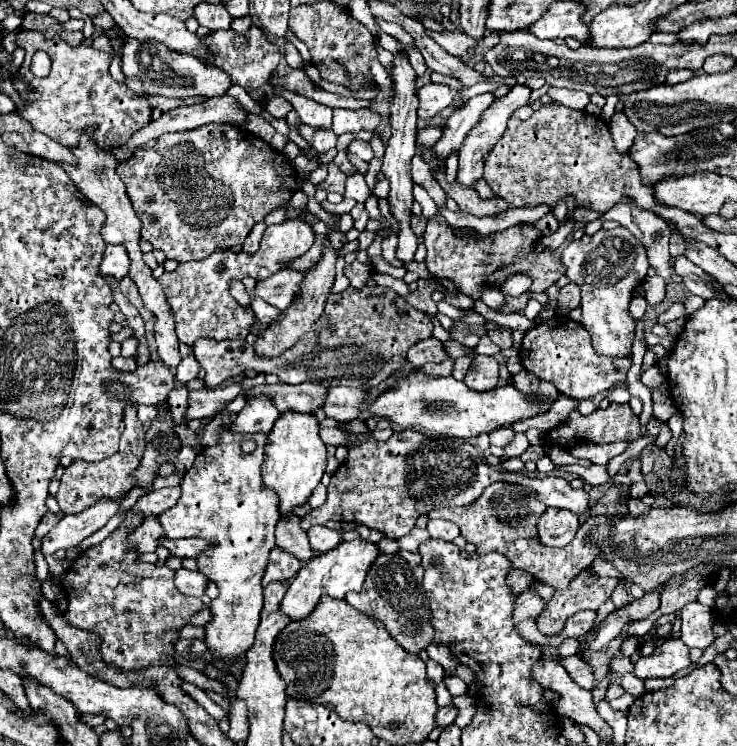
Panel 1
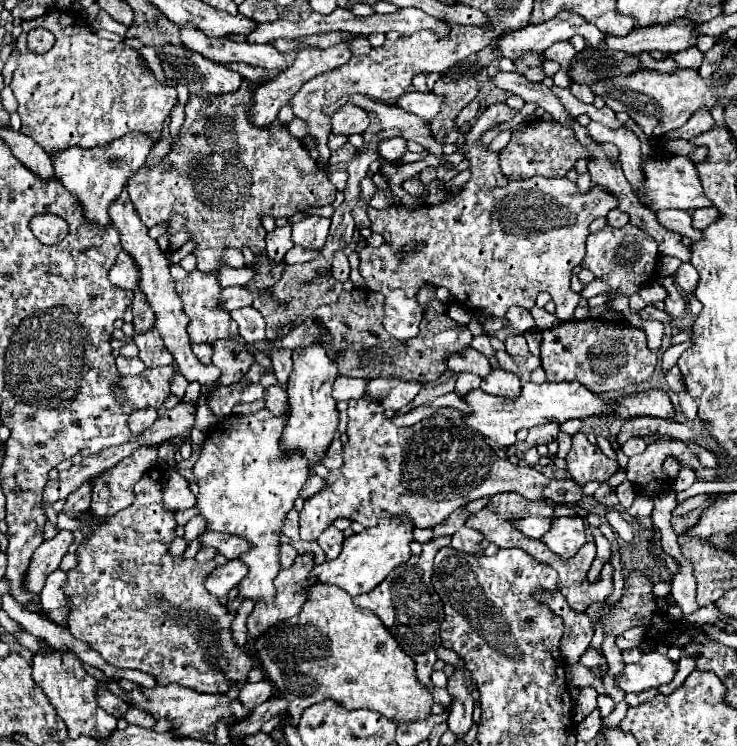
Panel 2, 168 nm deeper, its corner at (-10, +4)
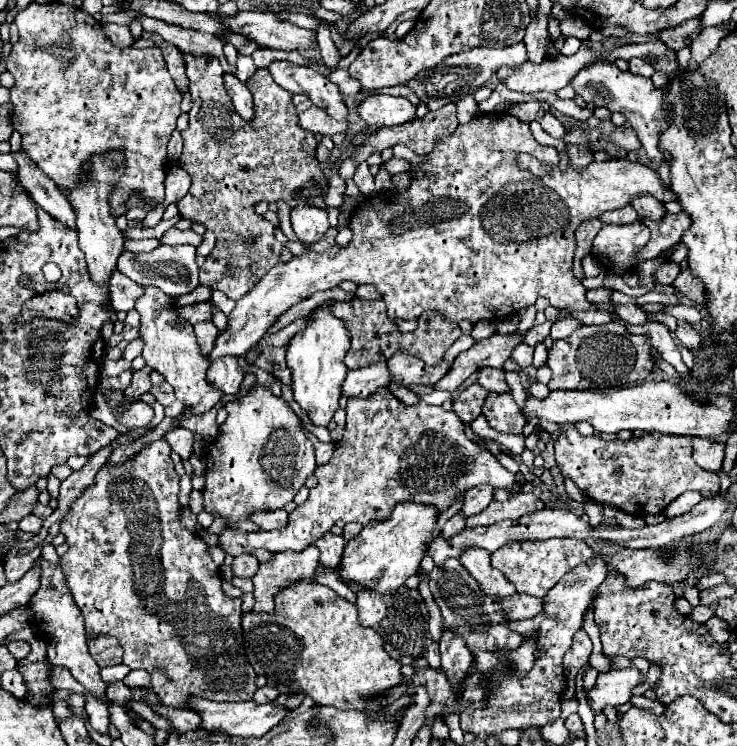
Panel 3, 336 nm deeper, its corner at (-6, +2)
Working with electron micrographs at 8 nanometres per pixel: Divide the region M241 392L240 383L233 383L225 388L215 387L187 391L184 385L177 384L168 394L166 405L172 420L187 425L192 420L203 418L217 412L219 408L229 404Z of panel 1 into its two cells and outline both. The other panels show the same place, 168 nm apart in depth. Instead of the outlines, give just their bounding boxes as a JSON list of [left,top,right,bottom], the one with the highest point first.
[[182,383,241,425],[166,384,188,422]]

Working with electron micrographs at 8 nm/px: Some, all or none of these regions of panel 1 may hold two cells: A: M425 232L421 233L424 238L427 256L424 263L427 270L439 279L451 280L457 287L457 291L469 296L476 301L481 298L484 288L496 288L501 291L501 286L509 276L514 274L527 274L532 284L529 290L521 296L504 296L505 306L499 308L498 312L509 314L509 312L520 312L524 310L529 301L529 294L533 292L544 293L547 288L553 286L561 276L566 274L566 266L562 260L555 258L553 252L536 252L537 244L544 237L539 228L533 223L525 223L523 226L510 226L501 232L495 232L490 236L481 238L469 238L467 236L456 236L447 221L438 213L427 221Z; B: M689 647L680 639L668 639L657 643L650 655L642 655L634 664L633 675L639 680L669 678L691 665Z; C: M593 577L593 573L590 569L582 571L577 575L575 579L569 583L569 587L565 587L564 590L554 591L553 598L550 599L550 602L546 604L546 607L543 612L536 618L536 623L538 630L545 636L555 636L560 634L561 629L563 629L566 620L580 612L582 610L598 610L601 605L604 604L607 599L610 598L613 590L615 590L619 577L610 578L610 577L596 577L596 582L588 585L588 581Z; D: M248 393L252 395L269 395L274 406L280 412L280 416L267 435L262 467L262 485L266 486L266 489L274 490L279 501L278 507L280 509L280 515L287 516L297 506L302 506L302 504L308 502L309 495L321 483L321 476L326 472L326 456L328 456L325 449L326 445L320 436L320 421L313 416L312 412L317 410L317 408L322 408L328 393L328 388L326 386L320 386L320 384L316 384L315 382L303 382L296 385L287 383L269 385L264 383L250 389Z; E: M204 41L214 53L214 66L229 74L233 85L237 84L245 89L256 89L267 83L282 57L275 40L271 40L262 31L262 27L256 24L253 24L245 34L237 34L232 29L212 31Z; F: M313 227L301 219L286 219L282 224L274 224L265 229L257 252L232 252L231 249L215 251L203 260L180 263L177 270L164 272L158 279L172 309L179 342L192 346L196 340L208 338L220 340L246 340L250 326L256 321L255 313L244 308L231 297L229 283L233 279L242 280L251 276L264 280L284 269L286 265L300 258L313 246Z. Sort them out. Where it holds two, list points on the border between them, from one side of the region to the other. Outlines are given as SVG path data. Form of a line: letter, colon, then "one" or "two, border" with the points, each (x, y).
A: one
B: one
C: one
D: two, border (280, 413), (286, 410), (311, 413)
E: one
F: one

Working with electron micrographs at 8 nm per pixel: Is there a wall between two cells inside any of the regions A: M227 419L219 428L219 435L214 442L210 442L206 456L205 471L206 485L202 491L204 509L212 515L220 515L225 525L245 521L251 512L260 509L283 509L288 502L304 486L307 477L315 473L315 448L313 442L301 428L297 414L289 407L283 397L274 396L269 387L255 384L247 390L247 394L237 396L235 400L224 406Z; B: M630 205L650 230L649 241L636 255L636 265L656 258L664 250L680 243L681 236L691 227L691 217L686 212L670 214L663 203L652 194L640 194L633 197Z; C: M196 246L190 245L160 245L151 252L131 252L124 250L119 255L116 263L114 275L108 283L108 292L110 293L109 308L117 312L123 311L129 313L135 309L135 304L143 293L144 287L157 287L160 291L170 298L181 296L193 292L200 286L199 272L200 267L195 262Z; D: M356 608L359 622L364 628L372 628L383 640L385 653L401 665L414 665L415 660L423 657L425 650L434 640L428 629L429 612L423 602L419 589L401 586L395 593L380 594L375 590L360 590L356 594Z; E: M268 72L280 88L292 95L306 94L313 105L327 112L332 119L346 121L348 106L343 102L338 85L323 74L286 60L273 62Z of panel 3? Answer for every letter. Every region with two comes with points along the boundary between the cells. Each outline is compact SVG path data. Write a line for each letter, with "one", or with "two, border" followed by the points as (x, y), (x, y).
A: one
B: two, border (666, 213), (658, 218), (638, 215)
C: two, border (116, 270), (130, 279), (143, 287)
D: one
E: one

